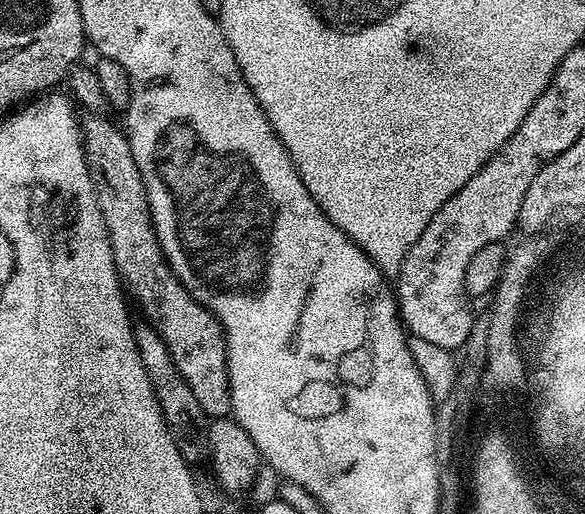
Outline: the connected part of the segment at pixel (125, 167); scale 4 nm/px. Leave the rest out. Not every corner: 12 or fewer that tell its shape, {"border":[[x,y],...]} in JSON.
{"border":[[80,117],[114,266],[207,418],[226,332],[176,279],[125,132]]}

